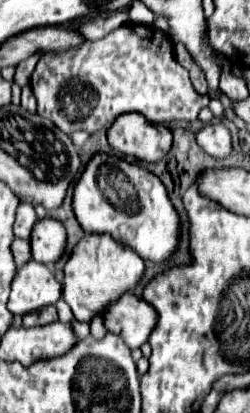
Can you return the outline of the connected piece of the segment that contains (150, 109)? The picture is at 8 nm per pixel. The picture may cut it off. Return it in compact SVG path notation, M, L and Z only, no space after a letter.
M126 23L100 41L86 41L78 49L40 57L32 75L38 115L54 121L64 133L96 133L122 113L142 113L154 123L196 121L210 97L194 91L188 71L174 59L170 35L148 25Z

